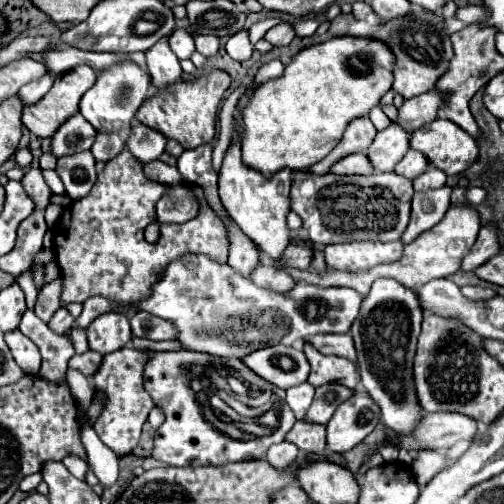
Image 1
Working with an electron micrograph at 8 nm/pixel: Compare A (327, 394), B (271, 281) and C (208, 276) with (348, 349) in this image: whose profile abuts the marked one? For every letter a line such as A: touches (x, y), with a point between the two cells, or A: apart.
A: apart
B: apart
C: touches (327, 333)

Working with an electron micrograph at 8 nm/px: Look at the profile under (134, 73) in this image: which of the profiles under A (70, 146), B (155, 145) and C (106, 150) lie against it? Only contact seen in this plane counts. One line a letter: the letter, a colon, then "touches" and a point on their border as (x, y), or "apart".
A: touches (88, 121)
B: touches (130, 128)
C: touches (112, 133)

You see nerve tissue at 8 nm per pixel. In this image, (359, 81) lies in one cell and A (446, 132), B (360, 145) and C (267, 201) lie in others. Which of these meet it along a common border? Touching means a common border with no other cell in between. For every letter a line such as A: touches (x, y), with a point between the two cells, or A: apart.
A: apart
B: touches (338, 141)
C: touches (254, 167)

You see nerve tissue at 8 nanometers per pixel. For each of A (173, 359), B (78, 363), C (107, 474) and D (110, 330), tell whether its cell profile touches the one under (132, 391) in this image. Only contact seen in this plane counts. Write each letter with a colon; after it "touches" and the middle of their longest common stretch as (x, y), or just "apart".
A: touches (142, 381)
B: touches (97, 366)
C: touches (104, 443)
D: touches (116, 349)

